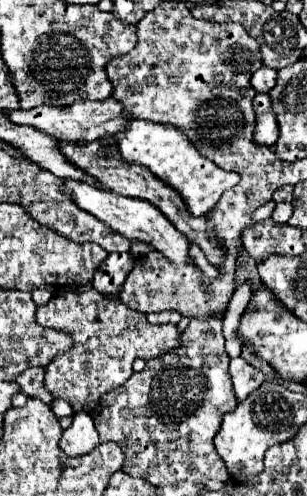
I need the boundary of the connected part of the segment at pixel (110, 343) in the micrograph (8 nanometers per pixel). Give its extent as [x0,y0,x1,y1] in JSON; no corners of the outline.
[36,287,182,413]

